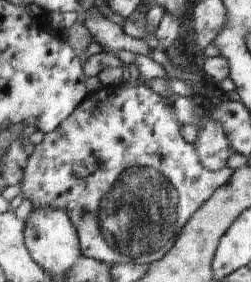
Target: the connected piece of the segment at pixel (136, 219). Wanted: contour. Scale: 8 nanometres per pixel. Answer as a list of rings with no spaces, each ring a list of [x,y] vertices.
[[[138,72],[138,76],[134,76],[134,78],[127,76],[122,85],[104,86],[100,91],[91,93],[91,95],[88,96],[88,99],[78,108],[78,110],[76,110],[75,115],[68,118],[68,120],[66,120],[66,122],[64,122],[64,124],[62,124],[62,126],[60,126],[60,128],[56,131],[47,134],[44,141],[37,146],[35,149],[35,155],[32,156],[32,159],[28,164],[26,177],[23,181],[22,195],[28,198],[28,200],[31,200],[35,210],[38,210],[38,208],[54,208],[56,210],[64,210],[64,212],[68,212],[68,216],[71,217],[71,220],[75,222],[75,226],[79,229],[81,241],[83,242],[83,252],[86,256],[100,260],[101,262],[106,262],[110,266],[127,263],[150,265],[151,263],[155,263],[156,260],[161,260],[172,249],[172,246],[174,246],[176,240],[178,240],[178,236],[180,236],[180,232],[182,232],[182,228],[184,228],[184,226],[186,226],[186,222],[192,218],[192,214],[195,214],[198,211],[198,208],[200,208],[200,206],[202,206],[202,204],[204,204],[204,202],[206,202],[206,200],[208,200],[208,198],[210,198],[210,196],[212,196],[218,188],[224,186],[224,184],[229,184],[231,178],[235,174],[233,173],[232,175],[232,170],[230,170],[230,168],[220,170],[220,174],[216,174],[216,172],[213,172],[211,169],[204,168],[204,166],[200,164],[198,154],[196,154],[196,146],[194,144],[188,144],[188,142],[182,138],[182,134],[180,134],[180,126],[182,126],[182,124],[176,124],[176,114],[174,114],[174,110],[172,110],[172,108],[164,102],[164,98],[162,98],[162,96],[154,94],[148,86],[140,84],[140,82],[138,82],[139,78],[140,72]]]

